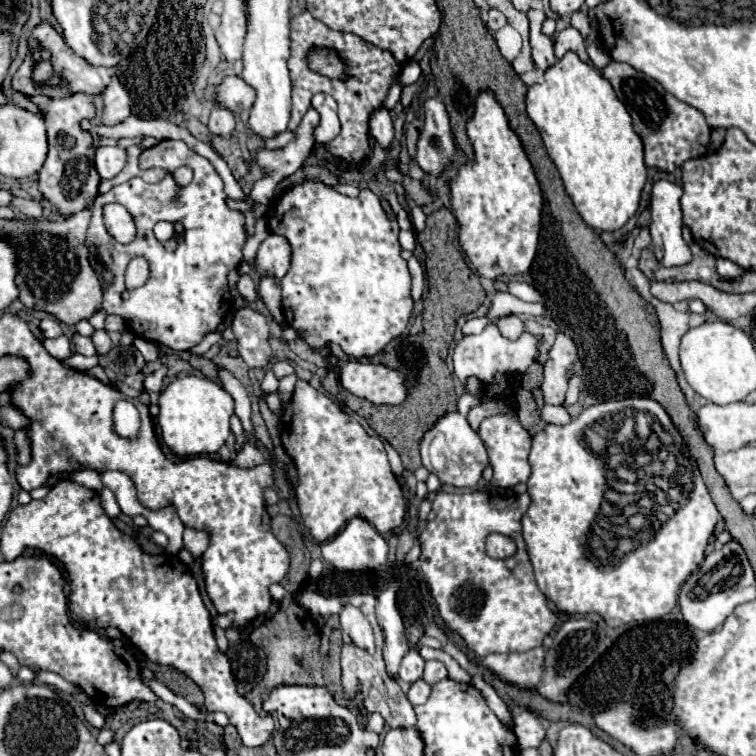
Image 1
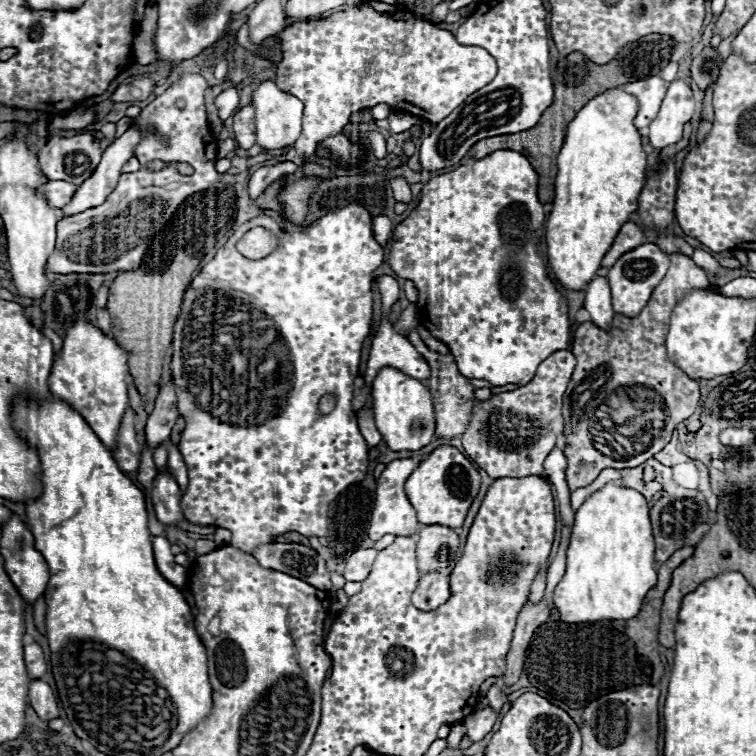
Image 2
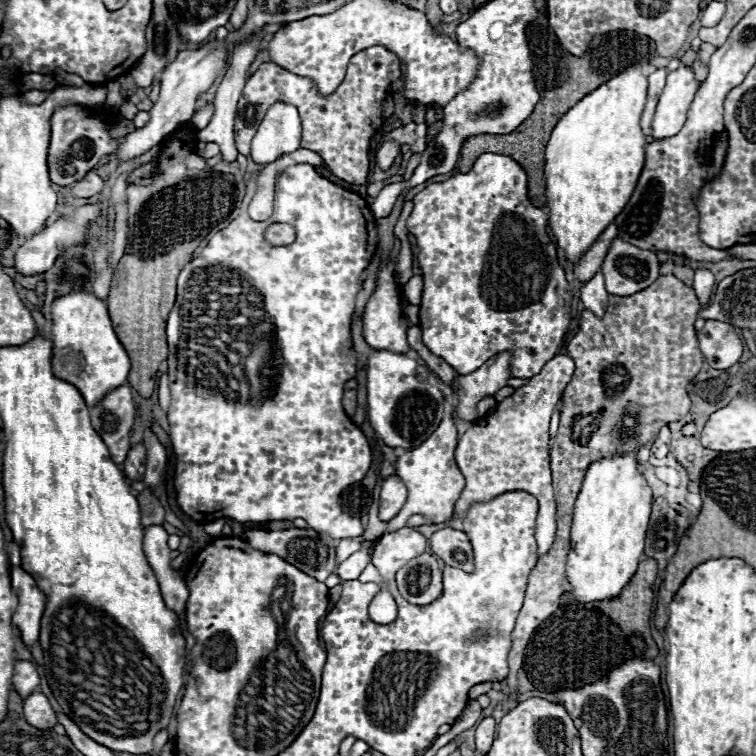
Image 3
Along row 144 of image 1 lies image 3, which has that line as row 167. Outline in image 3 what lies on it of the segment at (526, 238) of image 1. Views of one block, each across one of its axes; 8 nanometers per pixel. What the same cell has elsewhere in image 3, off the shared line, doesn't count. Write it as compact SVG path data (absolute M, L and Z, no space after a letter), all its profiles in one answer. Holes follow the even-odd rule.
M482 154L470 172L466 174L454 174L444 182L434 182L430 186L426 186L420 194L414 196L414 210L406 222L408 232L416 238L418 244L418 264L422 270L422 278L424 278L424 294L422 294L422 304L420 304L420 326L422 326L422 340L424 344L436 354L442 356L448 364L450 364L459 375L467 375L477 370L480 366L490 360L496 354L508 352L510 354L510 372L513 378L532 378L536 376L544 364L554 358L558 346L562 344L564 332L570 324L570 286L566 282L564 270L558 264L558 256L556 254L546 254L546 248L550 244L548 232L546 232L546 224L548 224L548 216L532 206L532 202L528 200L528 178L526 172L522 170L522 166L512 160L510 156L504 154Z

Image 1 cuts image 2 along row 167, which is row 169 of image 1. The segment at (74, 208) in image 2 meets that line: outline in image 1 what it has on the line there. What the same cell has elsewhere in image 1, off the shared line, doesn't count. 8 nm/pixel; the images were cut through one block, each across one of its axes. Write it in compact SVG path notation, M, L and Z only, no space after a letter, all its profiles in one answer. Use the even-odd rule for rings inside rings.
M100 146L96 150L96 170L102 178L114 178L126 166L126 150L120 146Z

